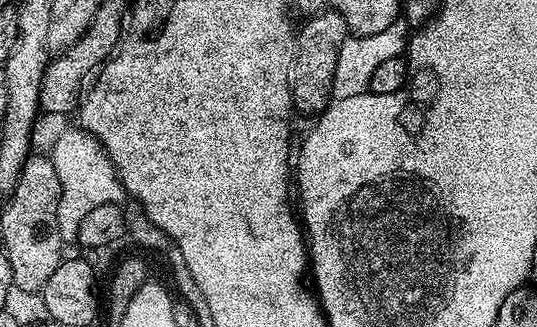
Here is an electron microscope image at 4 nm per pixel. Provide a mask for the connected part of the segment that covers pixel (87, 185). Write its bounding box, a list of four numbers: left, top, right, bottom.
[51,127,127,242]

